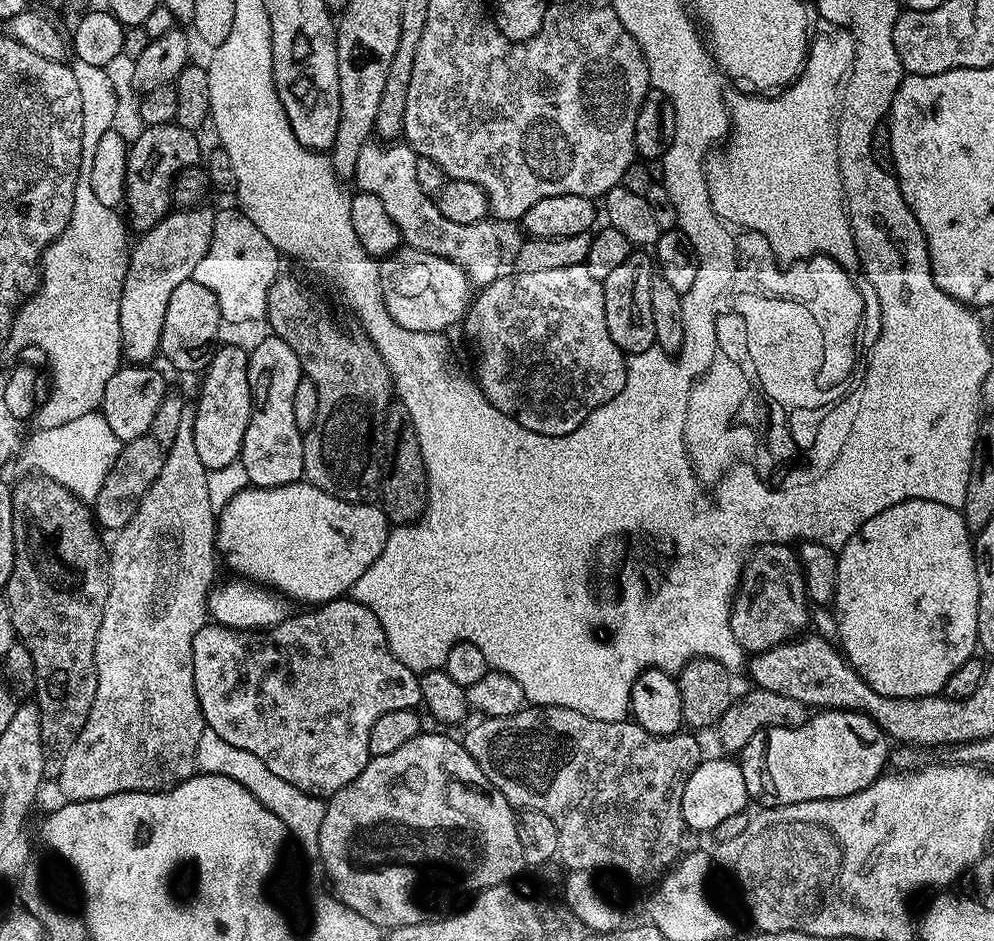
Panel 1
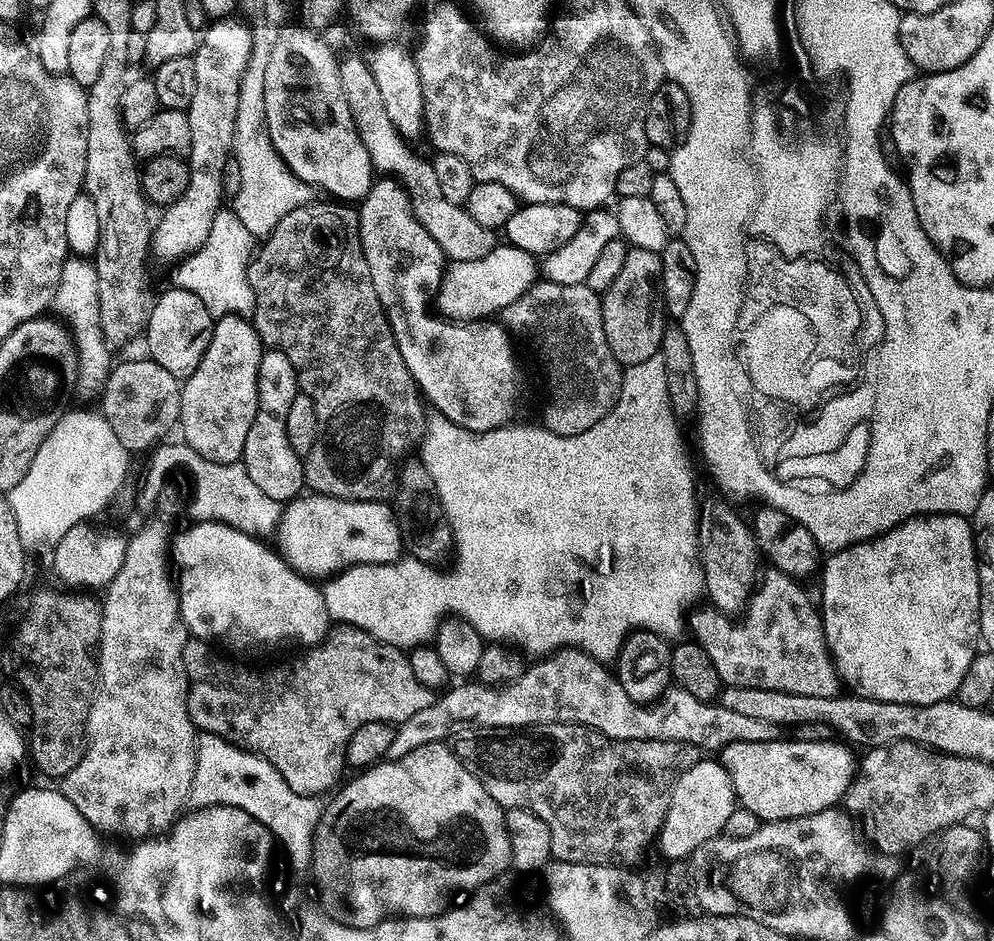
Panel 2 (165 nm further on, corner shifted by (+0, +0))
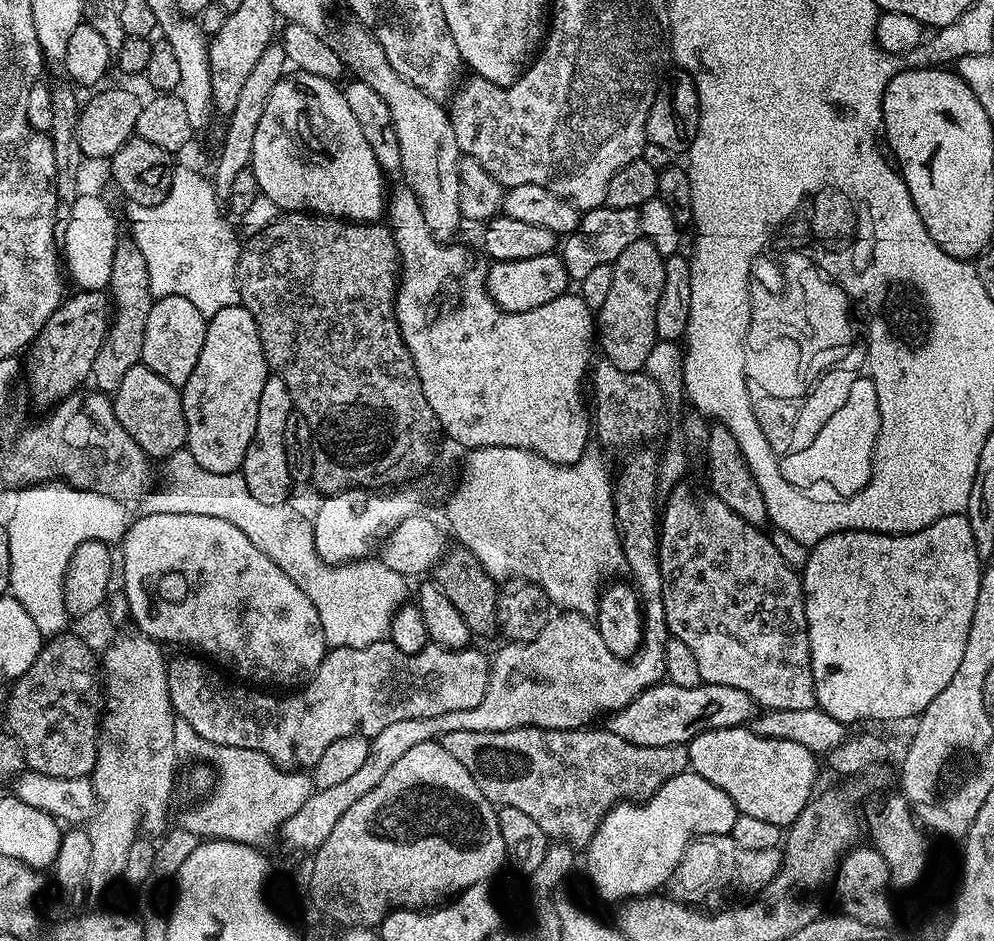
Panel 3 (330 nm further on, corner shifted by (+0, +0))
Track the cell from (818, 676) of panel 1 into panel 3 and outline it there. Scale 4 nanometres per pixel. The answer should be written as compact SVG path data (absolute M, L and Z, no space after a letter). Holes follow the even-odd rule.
M681 482L671 489L672 497L668 505L663 505L662 519L658 524L658 551L660 553L660 569L662 570L662 598L664 599L664 621L668 627L669 637L678 642L686 642L698 661L698 674L706 684L721 684L734 686L737 690L746 690L750 698L764 710L810 710L817 707L816 691L814 690L814 674L810 658L810 638L806 622L806 606L804 605L804 586L801 577L784 561L782 553L776 549L776 544L757 525L746 522L726 506L726 502L717 496L705 495L705 500L692 496L692 492Z

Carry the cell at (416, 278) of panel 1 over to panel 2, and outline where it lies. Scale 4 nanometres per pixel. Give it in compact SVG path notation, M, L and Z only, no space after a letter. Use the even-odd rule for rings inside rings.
M500 242L486 258L474 262L458 260L447 265L438 293L438 308L440 304L439 311L457 322L486 320L495 317L495 312L496 315L503 313L510 302L518 302L537 279L537 257L526 250L518 250L513 244Z

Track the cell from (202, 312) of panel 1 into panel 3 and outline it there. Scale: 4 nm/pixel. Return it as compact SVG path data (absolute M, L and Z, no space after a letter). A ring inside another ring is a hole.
M162 296L152 301L150 318L146 318L146 334L142 337L141 361L158 374L166 378L175 388L183 389L198 366L198 354L202 354L202 342L206 342L208 321L205 316L190 302L190 298L181 296Z

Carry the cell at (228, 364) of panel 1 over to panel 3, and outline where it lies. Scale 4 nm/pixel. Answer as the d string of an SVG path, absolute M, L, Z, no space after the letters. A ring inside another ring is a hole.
M234 303L207 317L207 321L206 342L202 342L198 366L194 366L190 382L182 389L188 431L186 451L202 470L230 474L243 469L254 426L258 426L258 398L270 369L250 310Z

